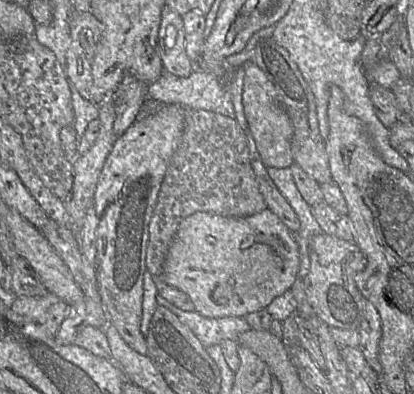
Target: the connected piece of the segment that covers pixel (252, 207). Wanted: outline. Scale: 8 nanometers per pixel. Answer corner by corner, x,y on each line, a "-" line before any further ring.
184,107
184,129
169,160
149,224
146,268
152,275
158,294
181,310
189,312
195,310
192,300
185,292
168,285
163,280
163,264
169,246
184,218
199,211
229,217
245,217
259,213
266,207
250,164
245,132
236,119
215,112

